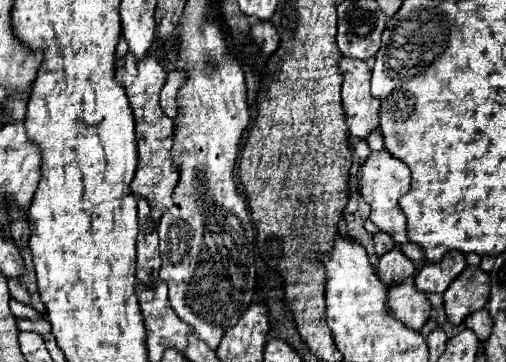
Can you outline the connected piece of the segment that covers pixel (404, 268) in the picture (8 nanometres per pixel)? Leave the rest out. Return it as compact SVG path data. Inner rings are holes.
M393 248L391 252L383 254L383 258L379 258L379 266L377 266L377 276L381 282L385 282L387 286L399 284L405 278L415 276L417 268L415 264L401 254L399 248Z

